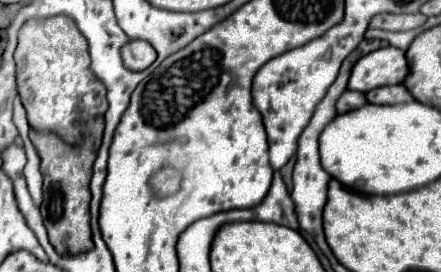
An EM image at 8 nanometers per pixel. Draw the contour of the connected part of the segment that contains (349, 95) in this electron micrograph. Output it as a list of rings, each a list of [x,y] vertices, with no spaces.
[[[346,89],[340,99],[336,101],[336,109],[338,113],[348,113],[348,111],[354,111],[358,107],[366,105],[366,99],[364,99],[364,93],[358,93],[358,91],[350,91]]]

